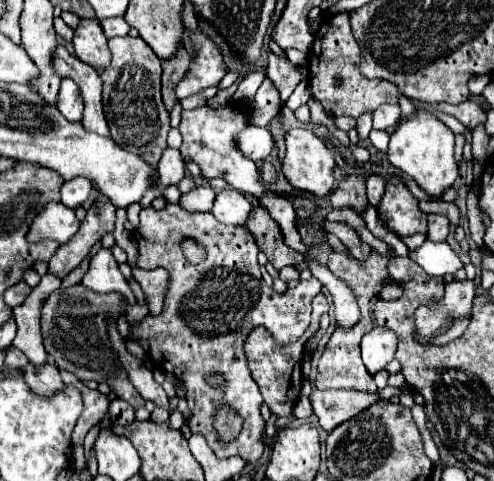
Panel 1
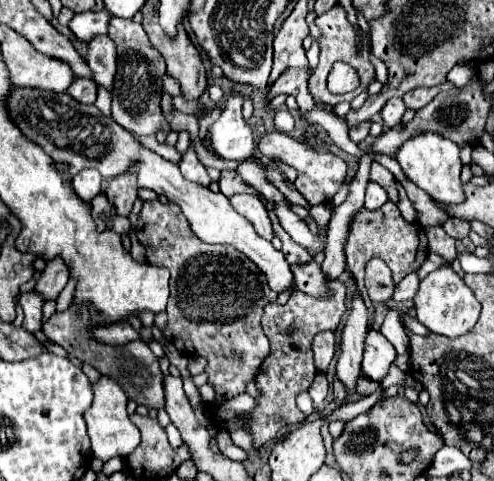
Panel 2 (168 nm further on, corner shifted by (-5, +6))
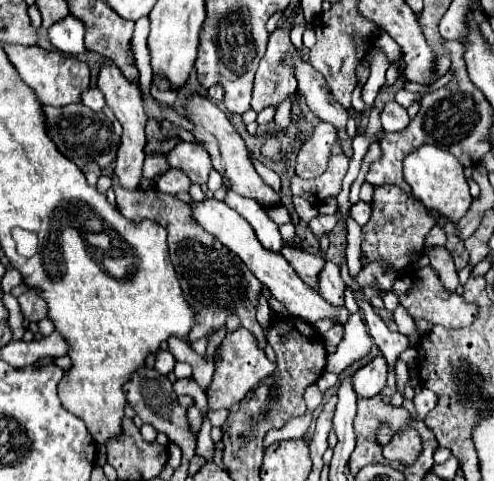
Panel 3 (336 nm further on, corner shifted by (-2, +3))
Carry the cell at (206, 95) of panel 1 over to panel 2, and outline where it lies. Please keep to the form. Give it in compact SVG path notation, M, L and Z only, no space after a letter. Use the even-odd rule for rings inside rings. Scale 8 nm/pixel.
M167 73L164 75L164 78L162 78L161 84L162 95L165 94L166 92L172 94L172 96L179 96L182 94L177 80L172 79L172 77Z

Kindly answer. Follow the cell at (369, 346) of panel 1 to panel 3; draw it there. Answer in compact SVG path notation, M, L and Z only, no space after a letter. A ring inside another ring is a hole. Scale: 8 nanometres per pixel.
M379 355L371 363L367 363L365 367L357 369L353 373L351 381L353 381L353 389L355 389L359 399L371 399L371 397L379 395L379 391L387 383L387 361L385 361L385 357Z

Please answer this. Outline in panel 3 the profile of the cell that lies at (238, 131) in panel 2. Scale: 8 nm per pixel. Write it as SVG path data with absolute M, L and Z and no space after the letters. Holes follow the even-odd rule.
M179 143L169 153L165 153L169 167L181 169L193 183L205 185L211 171L211 157L201 143Z

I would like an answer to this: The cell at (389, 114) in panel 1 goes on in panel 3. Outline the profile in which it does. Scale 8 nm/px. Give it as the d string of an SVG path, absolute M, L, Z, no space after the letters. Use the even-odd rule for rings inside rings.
M389 101L383 111L381 111L381 125L387 133L393 133L393 131L403 131L407 125L409 125L409 115L407 115L407 109L403 109L401 105L397 105L395 101Z

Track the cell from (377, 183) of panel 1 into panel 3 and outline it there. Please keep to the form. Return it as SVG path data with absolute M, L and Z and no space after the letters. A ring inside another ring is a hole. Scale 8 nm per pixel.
M363 201L355 203L355 205L351 207L351 217L363 227L363 225L369 221L369 217L371 217L371 205L369 205L369 203L363 203Z

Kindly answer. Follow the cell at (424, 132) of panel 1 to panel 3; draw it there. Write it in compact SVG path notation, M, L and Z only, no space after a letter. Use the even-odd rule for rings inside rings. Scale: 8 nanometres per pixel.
M423 145L415 149L407 159L403 161L403 175L405 181L411 185L413 195L427 207L437 211L441 217L445 217L451 223L459 223L459 219L467 213L467 209L473 203L473 197L469 193L469 183L463 175L461 163L447 151L435 147L435 145Z

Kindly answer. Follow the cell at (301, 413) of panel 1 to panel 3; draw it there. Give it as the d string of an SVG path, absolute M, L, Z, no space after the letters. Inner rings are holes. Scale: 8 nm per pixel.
M315 383L307 387L307 391L305 391L305 403L307 403L307 407L309 407L311 411L315 411L317 407L321 407L321 403L323 403L323 393L319 391L319 387L317 387Z

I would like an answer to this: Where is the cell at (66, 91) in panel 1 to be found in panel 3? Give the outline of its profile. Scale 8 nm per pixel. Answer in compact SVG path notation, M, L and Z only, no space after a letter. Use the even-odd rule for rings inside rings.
M89 89L83 93L83 105L87 105L89 109L95 109L95 111L103 111L105 107L105 99L103 99L103 93L99 89Z

